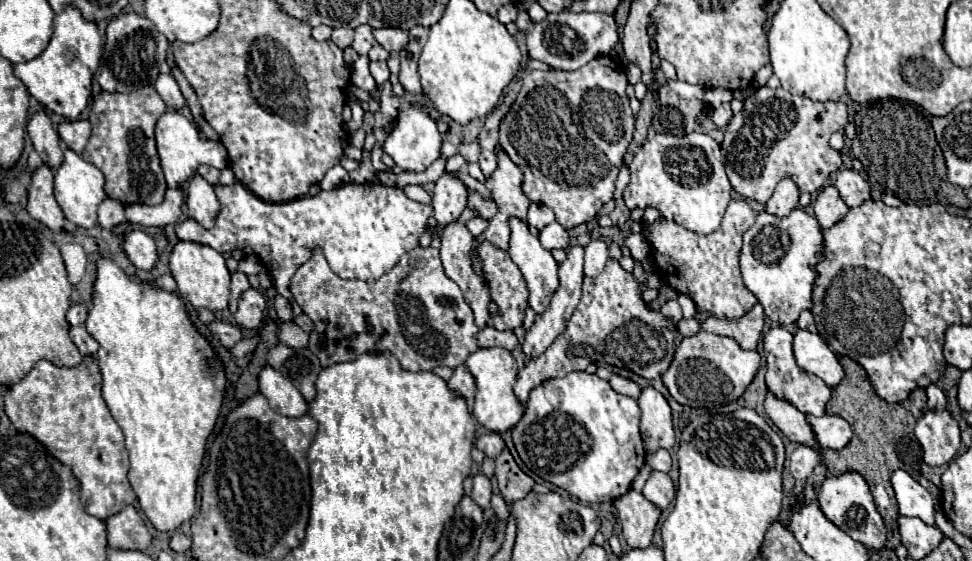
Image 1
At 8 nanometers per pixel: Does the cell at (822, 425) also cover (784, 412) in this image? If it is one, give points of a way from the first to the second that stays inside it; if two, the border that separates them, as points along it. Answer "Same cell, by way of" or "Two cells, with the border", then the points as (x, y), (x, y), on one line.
Two cells, with the border (806, 415), (806, 420), (808, 421), (809, 427), (812, 427), (813, 437), (817, 440), (817, 443), (819, 443), (819, 447)

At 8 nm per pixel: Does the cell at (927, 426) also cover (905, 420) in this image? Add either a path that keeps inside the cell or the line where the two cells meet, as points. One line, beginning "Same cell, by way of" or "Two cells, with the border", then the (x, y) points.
Two cells, with the border (923, 462), (923, 450), (914, 434), (914, 428), (917, 421), (924, 415), (924, 412), (928, 410)

